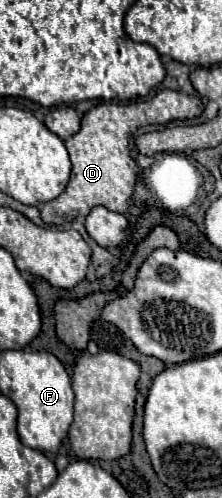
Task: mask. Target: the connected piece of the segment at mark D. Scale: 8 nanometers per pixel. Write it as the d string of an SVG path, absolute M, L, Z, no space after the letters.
M162 90L160 94L156 94L150 100L144 102L134 102L134 104L118 104L118 102L102 102L98 106L94 106L90 112L84 114L82 118L82 128L78 134L74 134L72 138L66 140L66 148L70 152L70 160L72 160L72 176L70 182L66 186L66 190L44 204L42 208L42 220L50 226L58 226L58 224L66 224L74 218L74 212L80 216L88 216L88 212L94 206L106 206L112 212L120 212L124 214L128 210L128 202L134 194L134 186L136 186L136 178L140 172L140 166L132 160L130 150L126 150L124 146L128 146L128 140L134 132L134 128L148 126L148 124L168 124L174 120L188 120L188 118L196 118L204 112L204 104L198 96L188 96L188 94L178 94L174 90Z

